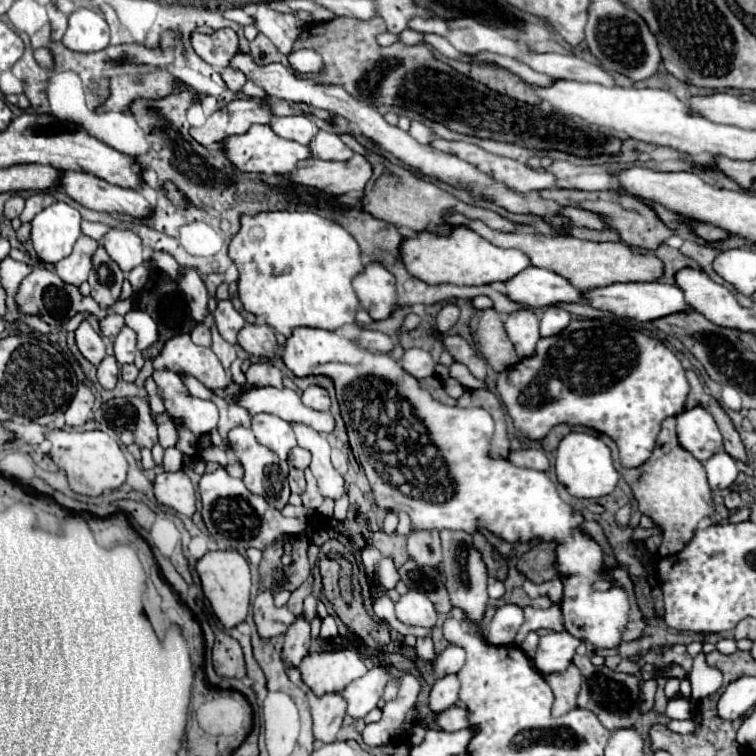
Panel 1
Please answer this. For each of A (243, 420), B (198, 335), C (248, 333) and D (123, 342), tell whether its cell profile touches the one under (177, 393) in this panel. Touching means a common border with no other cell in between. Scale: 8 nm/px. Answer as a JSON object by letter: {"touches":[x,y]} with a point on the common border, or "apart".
{"A":{"touches":[217,420]},"B":"apart","C":"apart","D":"apart"}

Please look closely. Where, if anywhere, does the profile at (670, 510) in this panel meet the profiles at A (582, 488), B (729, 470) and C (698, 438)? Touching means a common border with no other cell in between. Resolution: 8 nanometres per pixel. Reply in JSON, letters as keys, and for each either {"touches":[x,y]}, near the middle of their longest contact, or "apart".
{"A":{"touches":[614,467]},"B":{"touches":[707,478]},"C":{"touches":[691,454]}}

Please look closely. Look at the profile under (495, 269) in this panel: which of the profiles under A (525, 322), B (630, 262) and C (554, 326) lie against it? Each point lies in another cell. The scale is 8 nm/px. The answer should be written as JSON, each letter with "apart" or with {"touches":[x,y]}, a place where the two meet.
{"A":"apart","B":{"touches":[492,242]},"C":"apart"}

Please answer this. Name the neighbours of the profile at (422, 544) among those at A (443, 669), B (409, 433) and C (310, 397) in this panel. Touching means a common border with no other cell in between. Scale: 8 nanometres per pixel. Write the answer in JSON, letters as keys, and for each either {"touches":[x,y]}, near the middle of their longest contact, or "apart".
{"A":"apart","B":{"touches":[426,530]},"C":"apart"}

